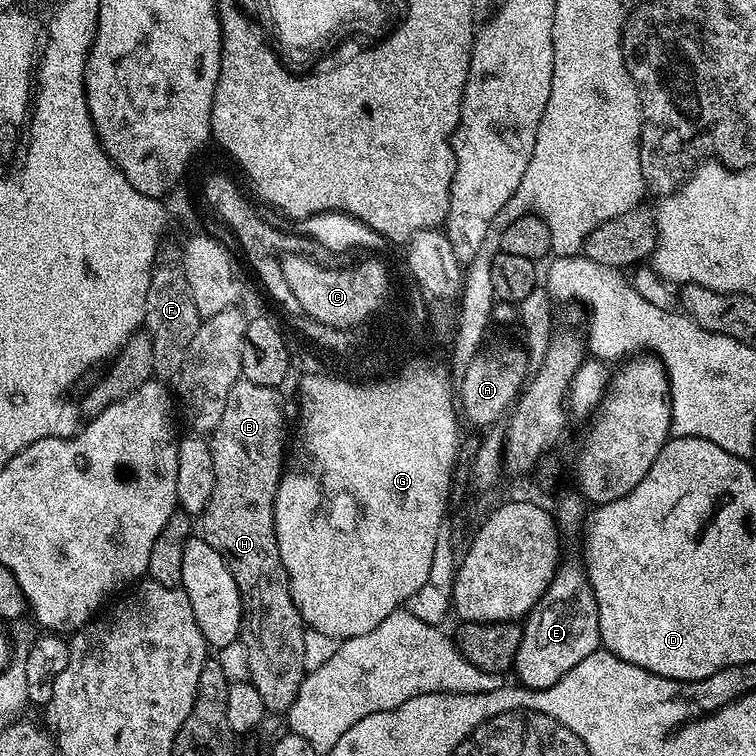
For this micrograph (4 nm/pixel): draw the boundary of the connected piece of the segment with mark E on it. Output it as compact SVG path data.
M561 563L548 591L523 621L522 642L518 646L514 673L525 688L549 688L561 680L582 658L598 651L600 628L595 619L584 620L584 612L595 613L596 599L588 573L579 563Z

